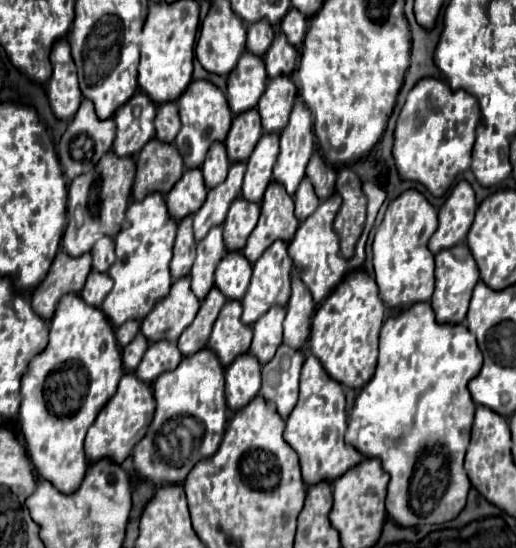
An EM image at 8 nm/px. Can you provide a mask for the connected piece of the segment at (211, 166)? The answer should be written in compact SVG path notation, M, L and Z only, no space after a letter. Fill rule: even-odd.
M215 142L211 146L211 150L207 152L205 164L201 166L203 178L205 178L205 186L207 188L215 188L217 184L221 184L227 178L227 170L229 170L231 162L229 156L225 152L225 146L221 142Z

